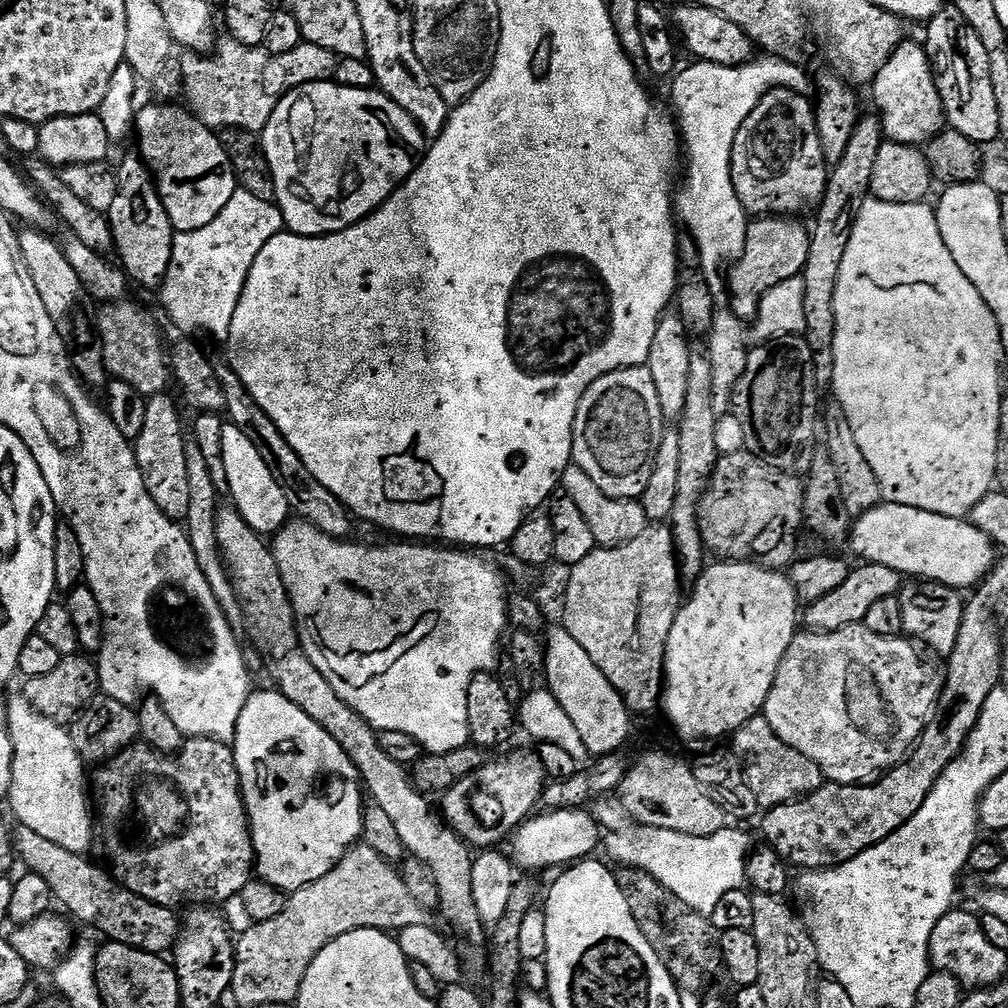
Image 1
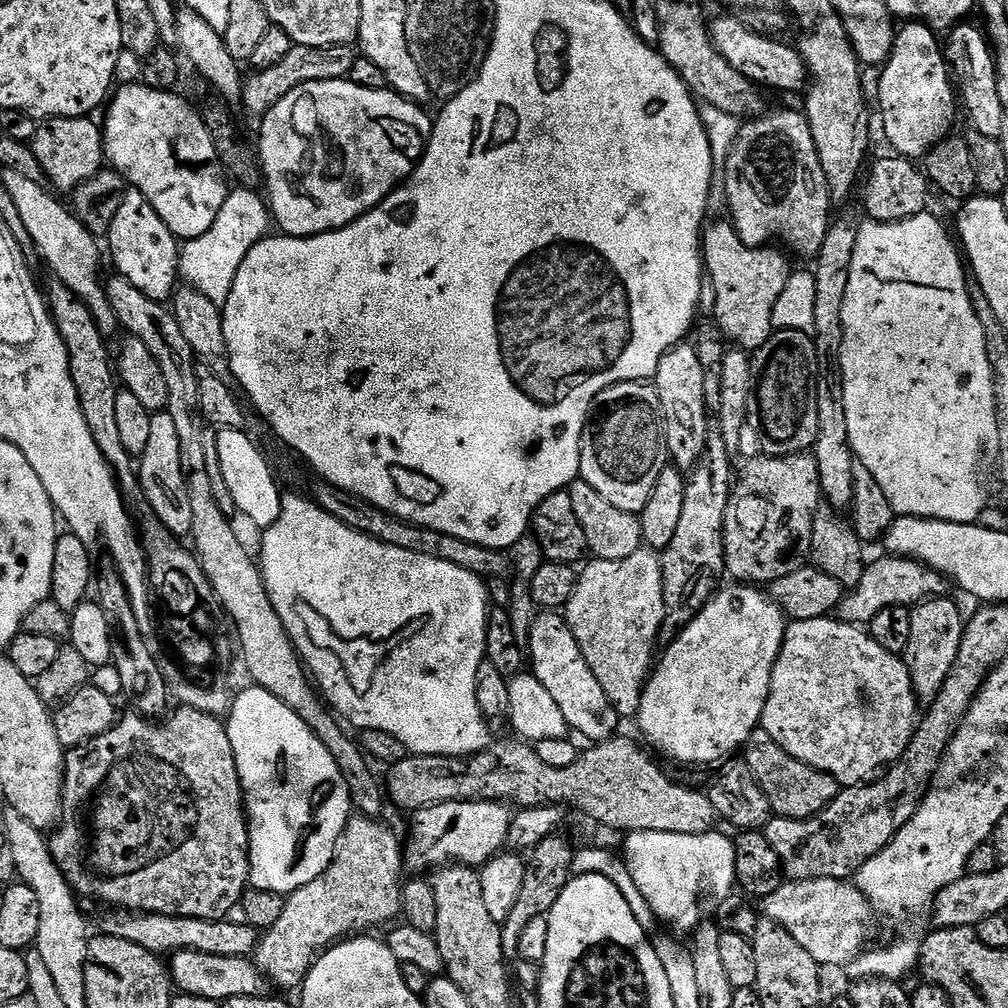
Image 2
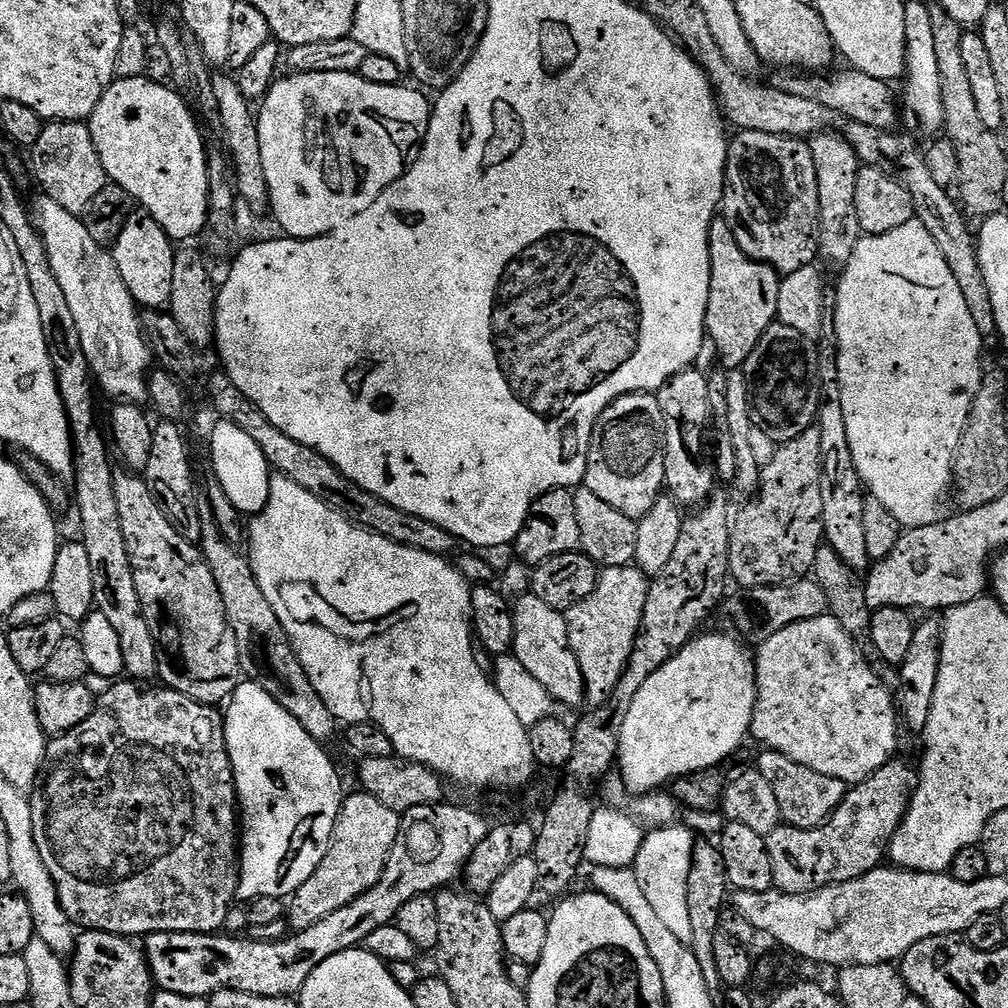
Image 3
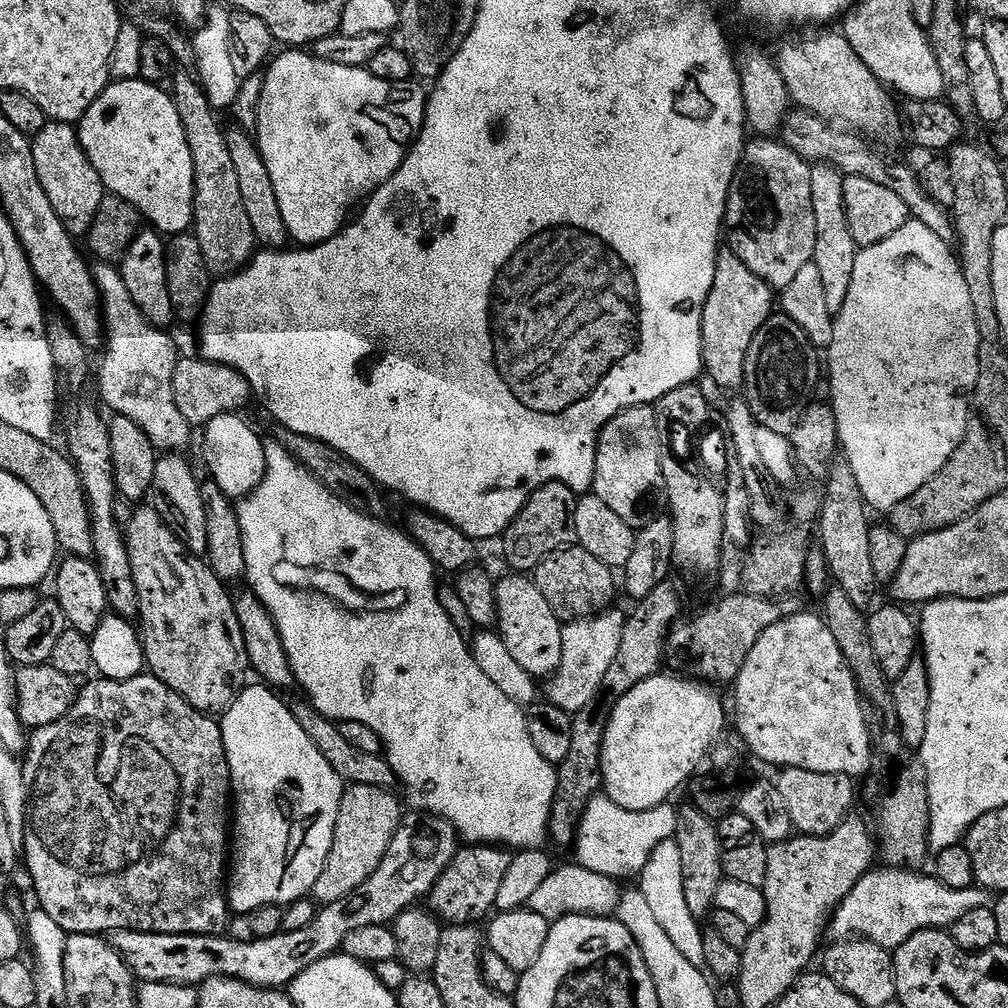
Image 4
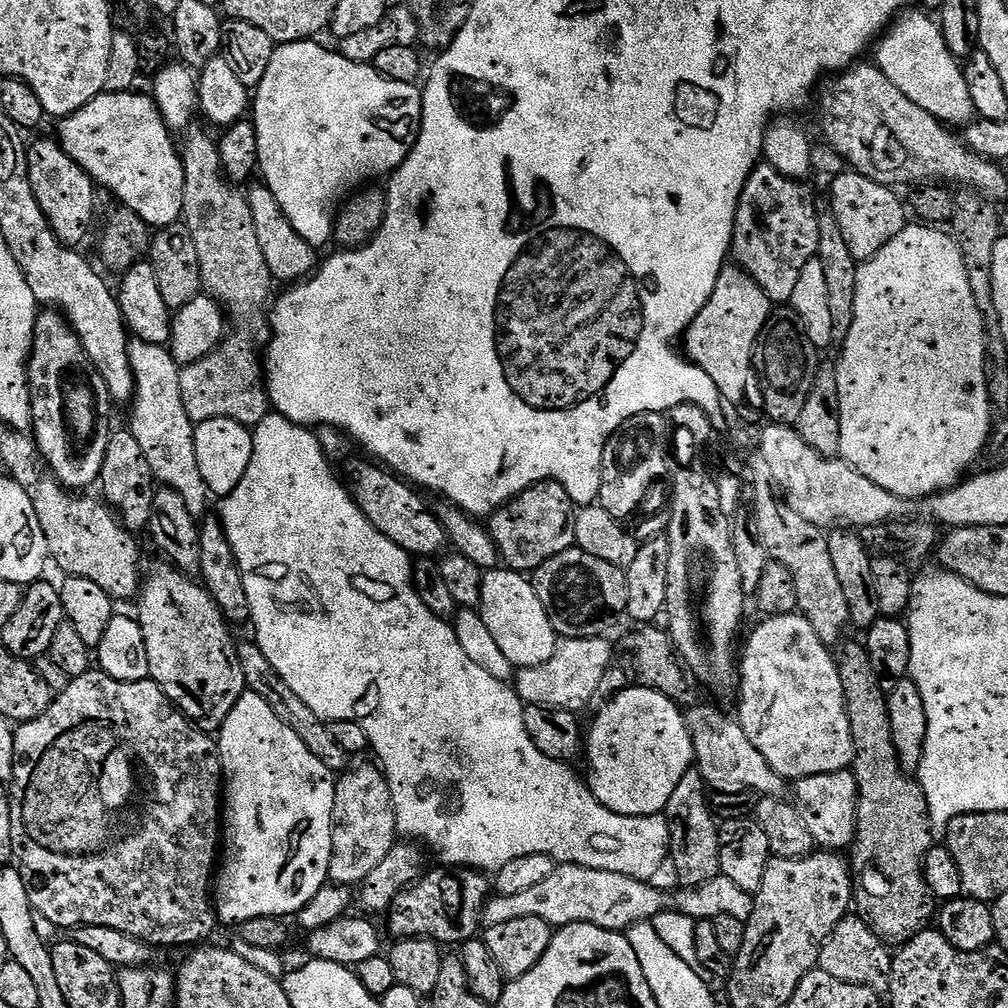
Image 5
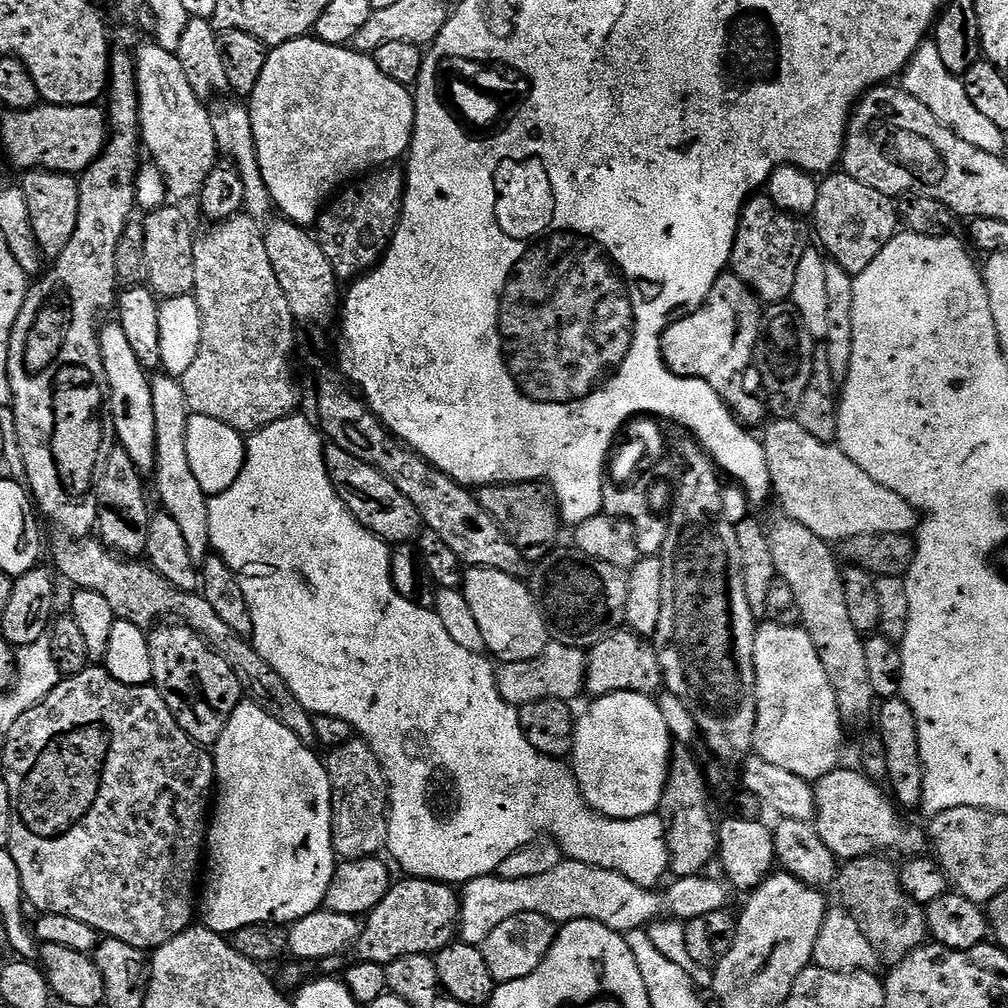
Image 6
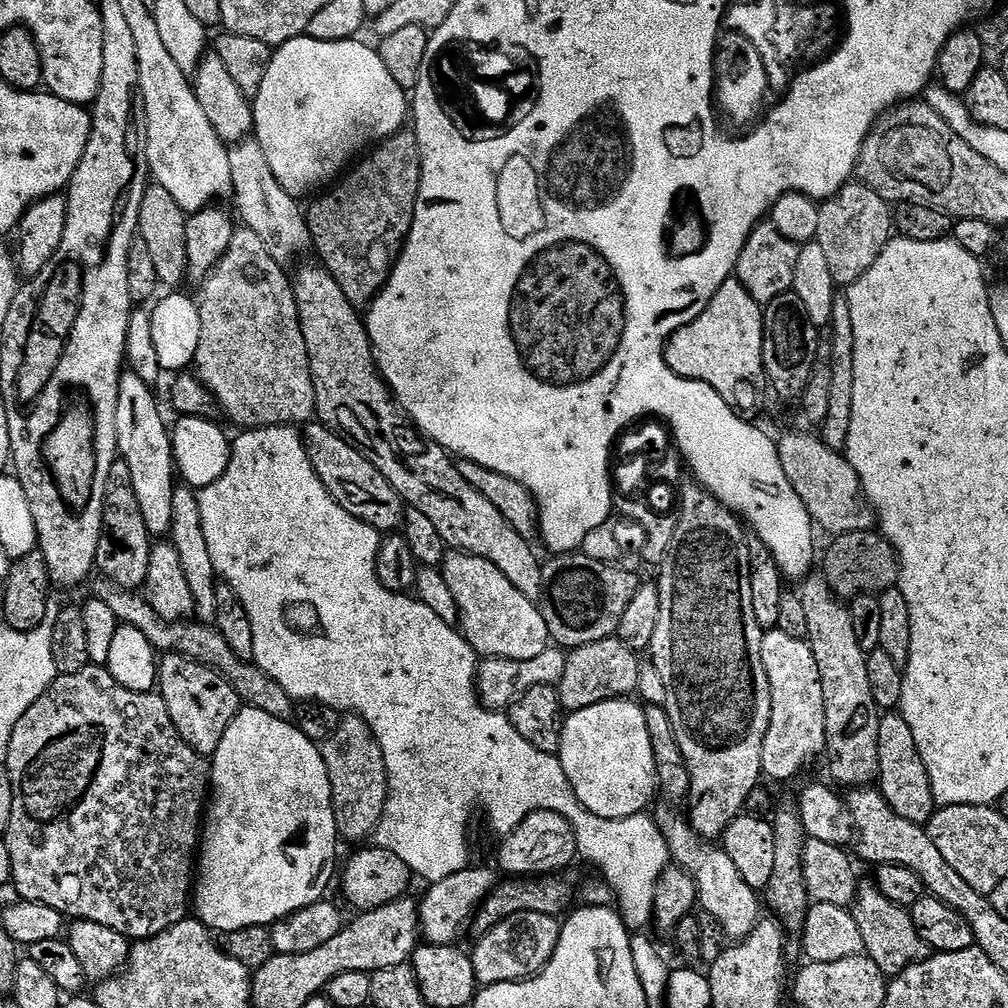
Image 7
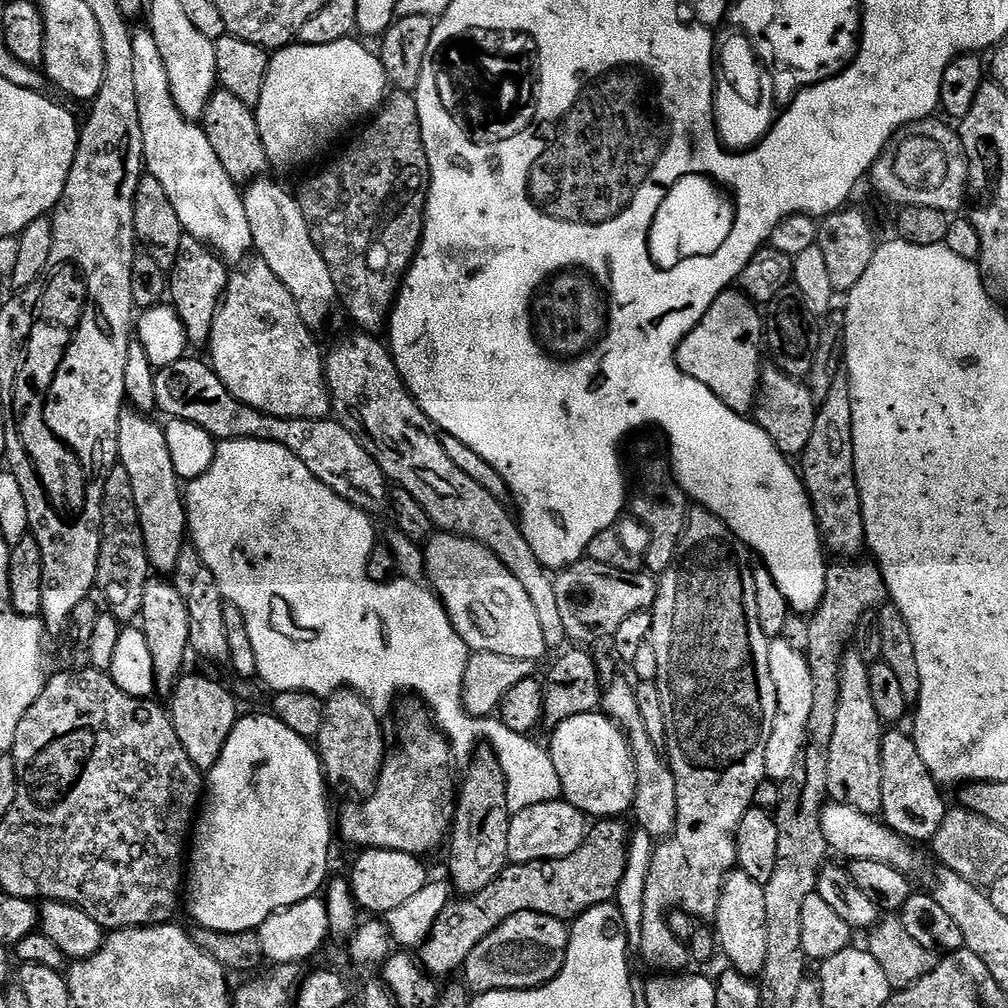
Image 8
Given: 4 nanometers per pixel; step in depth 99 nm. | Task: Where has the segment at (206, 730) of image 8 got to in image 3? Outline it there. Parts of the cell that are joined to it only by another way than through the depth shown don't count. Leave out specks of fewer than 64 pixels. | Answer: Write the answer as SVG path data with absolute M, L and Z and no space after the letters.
M132 470L114 471L114 498L118 502L118 519L122 521L122 538L126 538L126 554L130 554L130 566L134 570L134 586L138 586L138 598L142 602L144 616L148 619L148 625L156 633L156 645L160 648L158 654L159 679L167 687L186 694L186 698L194 698L194 702L213 706L223 705L232 699L234 690L242 682L242 657L238 638L234 638L234 630L226 618L226 606L222 606L222 594L218 594L218 582L214 582L214 574L210 574L210 566L204 560L204 553L193 541L182 538L182 534L178 534L178 530L170 522L168 515L164 513L164 507L158 502L158 498L153 494L152 488L146 483L143 475Z

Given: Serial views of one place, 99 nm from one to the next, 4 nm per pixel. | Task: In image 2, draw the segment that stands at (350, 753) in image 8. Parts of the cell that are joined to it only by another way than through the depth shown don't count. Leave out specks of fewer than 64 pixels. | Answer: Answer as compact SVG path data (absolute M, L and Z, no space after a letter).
M353 815L342 830L336 843L334 858L330 866L314 882L306 882L285 899L284 909L278 922L261 935L254 953L254 963L273 985L280 988L299 989L308 976L308 969L329 946L343 941L349 934L356 934L359 928L372 928L401 915L400 872L405 871L402 840L395 836L379 819L370 816Z

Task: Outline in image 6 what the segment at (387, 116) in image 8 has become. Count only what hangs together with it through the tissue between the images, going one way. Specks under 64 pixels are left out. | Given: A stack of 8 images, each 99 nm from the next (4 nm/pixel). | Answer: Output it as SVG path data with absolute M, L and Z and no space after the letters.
M384 166L379 170L369 171L359 181L361 184L357 188L349 187L344 190L349 192L341 191L321 211L320 218L314 225L314 235L341 281L351 281L380 263L380 257L390 246L392 235L400 221L405 179L405 173L401 169L399 172L396 166Z

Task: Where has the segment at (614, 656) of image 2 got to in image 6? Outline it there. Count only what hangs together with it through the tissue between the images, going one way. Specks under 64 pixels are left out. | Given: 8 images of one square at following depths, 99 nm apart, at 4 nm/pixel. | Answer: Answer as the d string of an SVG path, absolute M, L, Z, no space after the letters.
M549 642L542 650L542 654L526 662L501 663L496 668L498 694L502 694L504 701L517 710L525 704L536 703L539 700L554 699L572 702L579 692L585 691L584 675L587 665L585 649L570 644Z

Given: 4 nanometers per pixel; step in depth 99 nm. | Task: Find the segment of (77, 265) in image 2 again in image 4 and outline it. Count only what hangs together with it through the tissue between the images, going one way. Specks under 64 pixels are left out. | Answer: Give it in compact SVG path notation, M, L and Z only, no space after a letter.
M100 262L91 269L92 276L96 279L96 289L100 292L100 307L104 318L104 335L102 340L102 349L104 353L100 356L100 368L98 364L98 376L100 372L100 396L104 399L103 407L109 408L109 413L117 416L125 416L130 418L130 422L134 422L139 426L145 434L148 435L148 440L155 446L157 450L164 454L180 454L191 445L194 439L194 428L186 422L186 418L182 418L182 410L178 410L178 402L174 402L174 392L172 390L172 379L174 378L174 370L178 363L178 355L176 356L176 344L168 337L169 333L162 328L155 328L152 323L144 317L142 310L138 310L138 306L134 302L134 298L130 298L130 290L126 290L126 282L122 282L122 274L119 267L112 262Z

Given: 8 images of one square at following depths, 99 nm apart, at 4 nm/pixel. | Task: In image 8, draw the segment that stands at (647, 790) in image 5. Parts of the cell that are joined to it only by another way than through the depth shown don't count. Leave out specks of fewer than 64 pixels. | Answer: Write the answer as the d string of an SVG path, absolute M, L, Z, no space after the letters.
M603 711L578 714L555 725L550 743L554 770L558 770L563 799L592 818L620 818L631 813L636 789L636 758L620 726Z

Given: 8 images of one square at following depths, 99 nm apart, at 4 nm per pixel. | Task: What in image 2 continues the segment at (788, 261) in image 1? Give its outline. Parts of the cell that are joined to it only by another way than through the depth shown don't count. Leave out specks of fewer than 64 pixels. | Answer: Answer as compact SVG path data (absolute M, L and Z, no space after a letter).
M727 219L718 221L713 228L708 226L703 229L702 259L710 288L716 291L714 321L724 340L733 340L737 349L751 354L772 337L774 302L778 302L794 271L793 265L788 265L787 258L776 246L746 246L742 238L738 238L736 227Z

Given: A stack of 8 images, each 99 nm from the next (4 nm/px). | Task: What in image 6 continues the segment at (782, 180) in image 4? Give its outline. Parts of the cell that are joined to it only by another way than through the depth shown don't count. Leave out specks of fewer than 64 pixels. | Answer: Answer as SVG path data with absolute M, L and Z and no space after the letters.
M756 194L749 199L740 212L738 230L732 247L730 270L765 305L791 301L794 277L802 254L810 246L810 228L801 217L783 212L767 194Z

